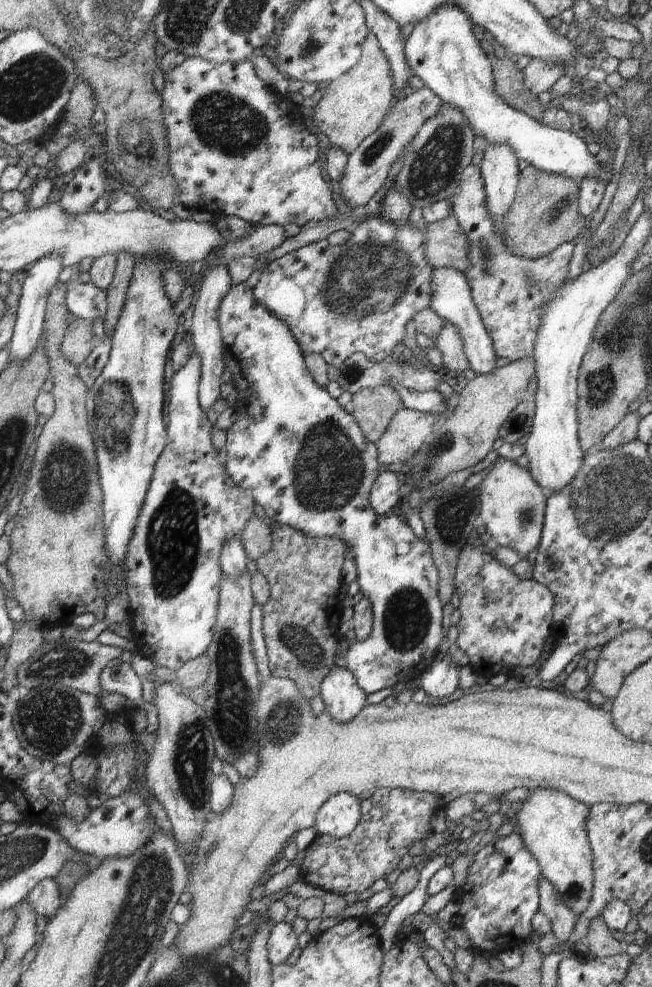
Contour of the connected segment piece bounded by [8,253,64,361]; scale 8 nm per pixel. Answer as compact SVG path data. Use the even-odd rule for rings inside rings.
M58 253L49 254L38 259L27 269L27 277L23 281L19 305L17 306L15 327L9 342L10 361L25 361L34 352L36 345L43 336L47 298L52 287L58 282L58 275L64 268L62 257Z

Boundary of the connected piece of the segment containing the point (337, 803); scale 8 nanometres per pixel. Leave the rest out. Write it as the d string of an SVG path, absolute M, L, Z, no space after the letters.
M338 793L328 798L315 816L318 835L341 839L352 834L359 825L361 816L360 799L353 794Z

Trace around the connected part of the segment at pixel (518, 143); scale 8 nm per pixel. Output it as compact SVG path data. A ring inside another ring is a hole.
M452 3L437 6L431 10L431 13L415 26L408 39L405 40L404 54L409 69L413 70L414 75L420 76L425 86L432 90L443 103L455 106L460 110L468 119L475 136L486 138L488 145L504 143L512 147L513 153L516 153L520 160L524 160L544 173L563 175L577 182L579 179L596 176L608 184L614 174L612 163L601 165L588 151L583 136L573 133L572 130L561 131L549 128L544 123L530 118L526 113L512 108L496 94L490 61L476 35L472 32L474 23L469 14L461 9L461 6Z

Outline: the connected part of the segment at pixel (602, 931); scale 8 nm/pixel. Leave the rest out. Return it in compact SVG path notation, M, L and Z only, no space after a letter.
M601 916L594 917L588 925L584 942L594 957L611 957L626 951L627 944L612 937L611 930Z

